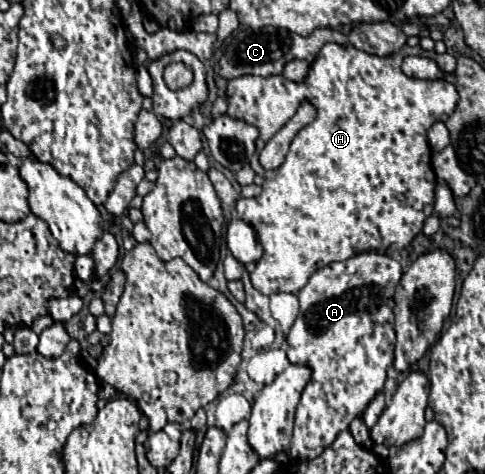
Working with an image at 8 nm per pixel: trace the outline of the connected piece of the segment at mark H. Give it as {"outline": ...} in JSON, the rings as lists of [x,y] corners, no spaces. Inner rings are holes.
{"outline":[[[326,43],[316,61],[312,63],[310,75],[302,83],[288,81],[282,75],[246,75],[228,81],[226,115],[246,121],[260,131],[250,167],[256,171],[256,175],[264,177],[262,193],[252,199],[238,199],[236,211],[240,219],[254,225],[258,241],[264,249],[262,257],[254,265],[254,271],[250,273],[254,289],[258,289],[262,295],[272,295],[278,291],[298,293],[306,285],[310,275],[320,267],[330,265],[334,261],[346,261],[364,251],[378,251],[386,255],[392,251],[402,251],[422,231],[426,217],[430,217],[430,213],[434,211],[436,189],[432,149],[426,131],[436,121],[446,121],[450,113],[454,113],[458,103],[458,91],[446,79],[426,81],[406,77],[400,65],[404,57],[410,55],[428,57],[436,61],[436,65],[444,73],[452,73],[456,69],[454,55],[438,55],[436,51],[424,51],[418,45],[404,45],[392,57],[376,57],[358,51],[352,45],[342,47],[338,43]],[[304,99],[308,99],[318,111],[314,123],[298,131],[298,135],[290,143],[290,151],[284,163],[274,171],[266,171],[258,161],[262,147],[290,121],[290,117],[296,113],[298,105]]]}

